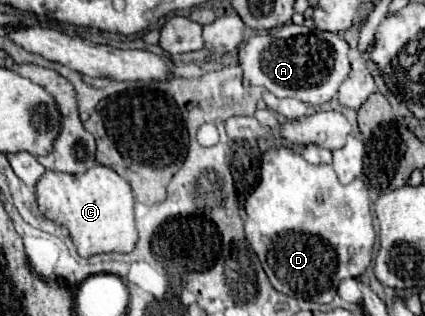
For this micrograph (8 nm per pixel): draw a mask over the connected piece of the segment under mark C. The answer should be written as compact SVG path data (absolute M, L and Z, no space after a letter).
M96 164L82 176L44 172L36 184L36 202L48 220L68 228L78 254L84 258L102 252L130 252L136 246L134 194L130 184L108 166Z

